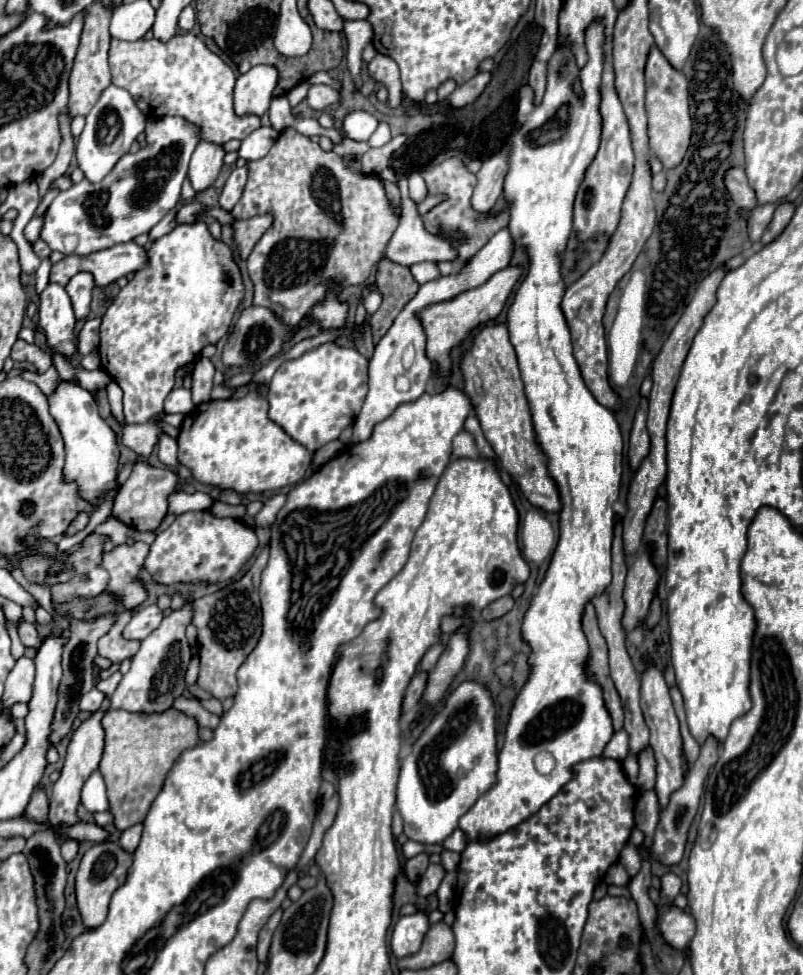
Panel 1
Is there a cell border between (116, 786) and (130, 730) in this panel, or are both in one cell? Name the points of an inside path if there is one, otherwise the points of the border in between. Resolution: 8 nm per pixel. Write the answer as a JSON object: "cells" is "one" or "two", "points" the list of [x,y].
{"cells":"one","points":[[121,781],[119,750]]}

